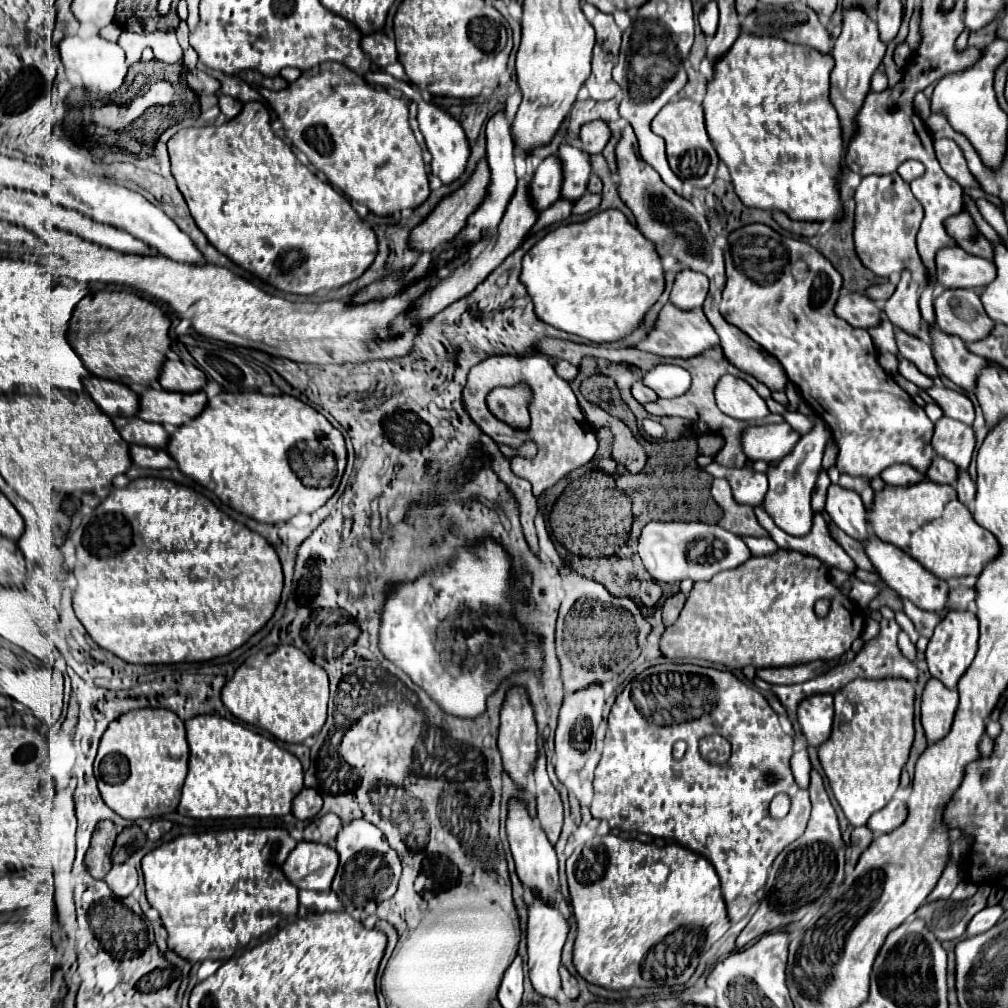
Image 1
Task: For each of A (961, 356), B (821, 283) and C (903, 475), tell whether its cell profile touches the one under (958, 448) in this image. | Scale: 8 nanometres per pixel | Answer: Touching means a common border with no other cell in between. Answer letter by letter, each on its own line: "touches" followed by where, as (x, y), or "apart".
A: apart
B: touches (931, 438)
C: apart

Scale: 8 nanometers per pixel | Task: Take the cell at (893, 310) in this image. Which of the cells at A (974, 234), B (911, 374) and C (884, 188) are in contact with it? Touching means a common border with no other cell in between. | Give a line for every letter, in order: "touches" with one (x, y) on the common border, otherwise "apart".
A: apart
B: apart
C: touches (904, 269)

